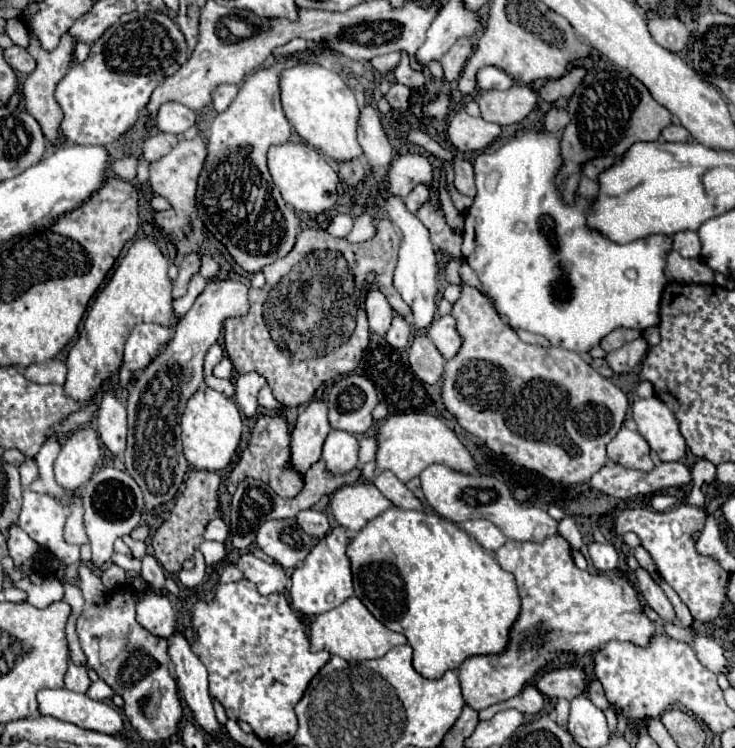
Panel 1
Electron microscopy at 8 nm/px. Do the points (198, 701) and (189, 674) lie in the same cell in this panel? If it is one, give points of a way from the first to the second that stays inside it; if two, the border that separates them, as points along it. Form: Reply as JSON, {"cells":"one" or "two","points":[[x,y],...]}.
{"cells":"one","points":[[190,700]]}

